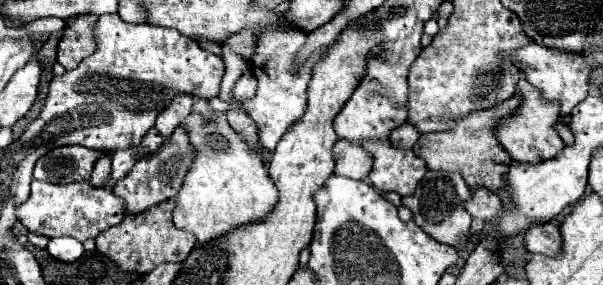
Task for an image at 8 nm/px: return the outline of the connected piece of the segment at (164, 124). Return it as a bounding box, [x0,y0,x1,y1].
[154,95,194,137]

